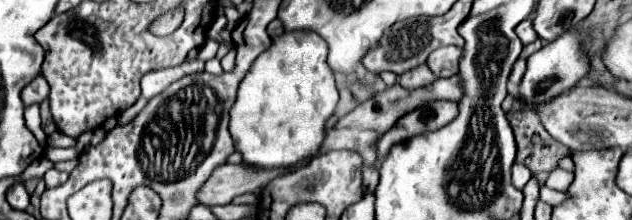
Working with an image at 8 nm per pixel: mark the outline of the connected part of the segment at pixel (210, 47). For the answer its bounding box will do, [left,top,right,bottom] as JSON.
[197,39,219,60]

